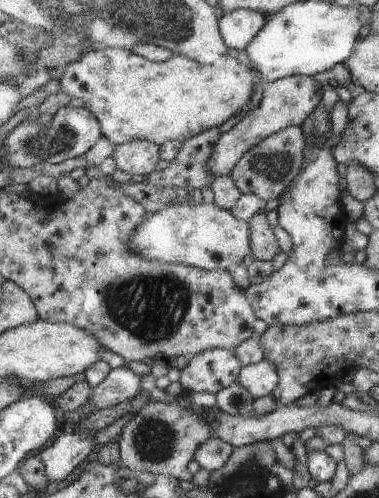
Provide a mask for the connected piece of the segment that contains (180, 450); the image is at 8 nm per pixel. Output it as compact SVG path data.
M177 399L172 403L149 400L146 405L127 423L122 432L118 448L120 451L121 465L129 468L135 473L148 472L155 474L155 476L165 475L173 476L179 480L189 480L187 472L187 462L194 458L194 452L198 450L203 442L209 436L213 436L213 430L209 428L209 424L197 414L187 410L183 404L182 399Z

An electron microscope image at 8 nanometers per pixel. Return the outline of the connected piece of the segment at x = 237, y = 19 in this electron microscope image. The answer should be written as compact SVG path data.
M249 9L225 12L218 20L219 34L228 49L243 51L263 26L263 13Z

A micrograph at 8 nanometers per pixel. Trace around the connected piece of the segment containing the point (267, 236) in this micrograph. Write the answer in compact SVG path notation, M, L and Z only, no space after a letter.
M263 210L259 211L248 219L248 224L251 226L251 256L255 260L271 264L272 259L280 250L264 213Z

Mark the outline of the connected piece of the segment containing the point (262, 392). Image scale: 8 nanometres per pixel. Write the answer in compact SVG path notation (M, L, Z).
M261 360L261 362L251 364L251 366L241 366L236 381L255 400L271 395L275 385L279 382L279 374L275 374L275 368L271 364Z

